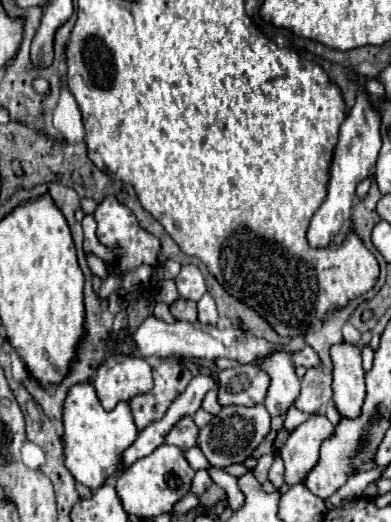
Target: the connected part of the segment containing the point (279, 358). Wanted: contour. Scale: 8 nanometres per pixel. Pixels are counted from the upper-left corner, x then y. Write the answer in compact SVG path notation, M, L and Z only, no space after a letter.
M273 352L257 364L271 376L271 386L265 398L265 408L271 416L285 416L285 412L295 404L301 382L295 374L295 366L287 352Z

